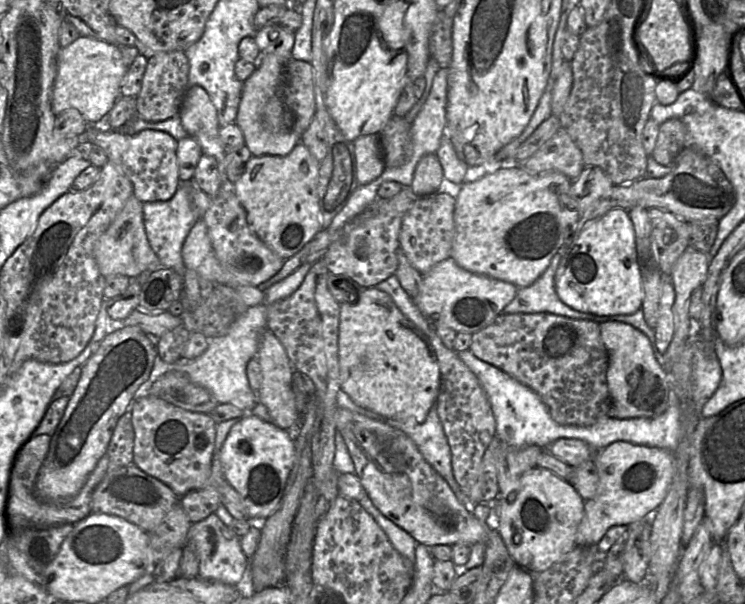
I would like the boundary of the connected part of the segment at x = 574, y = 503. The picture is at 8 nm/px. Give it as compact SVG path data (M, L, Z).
M535 467L526 472L520 479L519 490L512 502L498 499L498 531L515 564L530 573L545 571L575 547L578 526L584 515L585 501L575 488L553 472Z

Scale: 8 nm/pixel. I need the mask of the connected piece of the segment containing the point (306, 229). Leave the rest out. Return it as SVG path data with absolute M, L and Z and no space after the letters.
M298 142L286 155L251 155L242 176L233 183L236 196L246 210L249 227L284 260L302 249L322 229L317 189L319 169L320 161Z

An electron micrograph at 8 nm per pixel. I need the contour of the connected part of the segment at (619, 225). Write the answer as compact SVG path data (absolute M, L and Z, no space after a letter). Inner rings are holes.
M614 208L581 230L560 260L555 273L555 290L565 305L583 313L630 315L641 309L643 286L635 231L628 210Z

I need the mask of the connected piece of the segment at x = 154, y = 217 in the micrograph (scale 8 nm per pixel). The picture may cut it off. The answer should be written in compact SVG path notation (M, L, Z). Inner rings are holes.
M188 183L180 184L174 196L167 201L143 203L143 216L149 244L159 257L161 266L175 270L184 279L186 267L182 257L182 247L190 230L199 219L199 213L190 200Z

